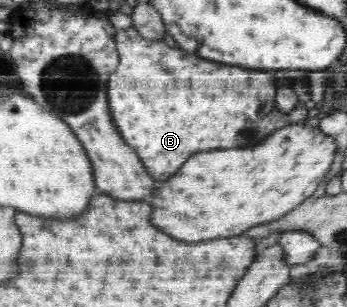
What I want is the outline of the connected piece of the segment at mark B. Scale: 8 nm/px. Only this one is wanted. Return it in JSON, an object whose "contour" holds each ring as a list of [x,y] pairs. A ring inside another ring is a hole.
{"contour":[[[134,27],[121,29],[116,33],[116,50],[119,54],[119,63],[115,71],[108,79],[108,103],[110,104],[110,114],[115,121],[115,127],[119,127],[119,133],[123,135],[123,139],[127,139],[127,145],[133,147],[137,151],[137,155],[141,157],[147,173],[153,179],[167,179],[167,175],[173,175],[175,171],[179,171],[179,167],[191,157],[195,155],[193,151],[209,151],[209,149],[229,149],[229,147],[249,147],[255,145],[259,141],[263,141],[269,133],[273,133],[279,127],[289,126],[289,118],[287,113],[279,109],[275,103],[276,89],[281,79],[275,79],[273,73],[275,70],[250,70],[249,68],[229,67],[229,65],[221,65],[221,63],[211,63],[205,59],[199,59],[194,55],[189,55],[179,51],[179,48],[170,47],[164,41],[145,39]]]}

